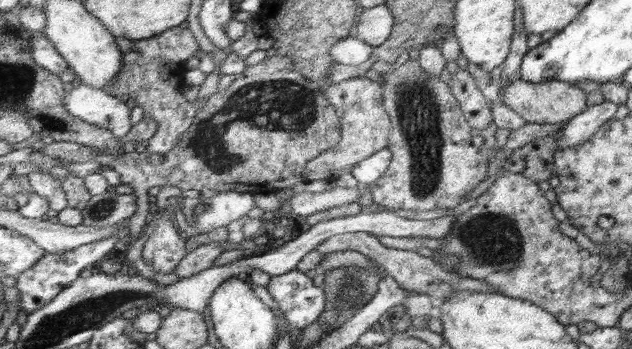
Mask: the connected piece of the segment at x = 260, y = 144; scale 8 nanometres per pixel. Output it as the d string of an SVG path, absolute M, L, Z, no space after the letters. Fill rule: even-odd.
M269 53L259 64L247 67L231 86L210 97L202 110L196 113L191 128L183 134L179 144L167 154L159 156L148 151L135 151L132 154L125 153L114 157L77 142L54 141L42 146L39 155L50 156L65 163L84 163L93 160L120 174L120 184L131 186L137 196L136 212L128 219L131 238L128 246L131 246L143 234L142 227L148 222L150 212L148 190L153 186L161 187L164 184L177 186L185 194L205 197L226 191L252 192L256 197L260 197L265 193L288 189L297 182L304 182L303 171L307 163L338 145L341 137L342 119L335 110L335 105L324 96L323 89L311 79L303 78L288 58Z

